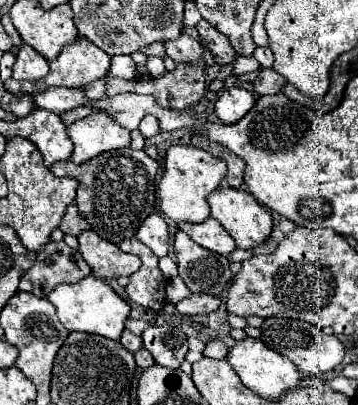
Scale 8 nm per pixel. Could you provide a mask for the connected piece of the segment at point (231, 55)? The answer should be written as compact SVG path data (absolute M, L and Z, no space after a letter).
M205 19L199 21L197 31L199 31L201 43L211 51L217 65L229 65L235 59L235 51L231 47L229 39L223 33L219 33L215 27L205 23Z

